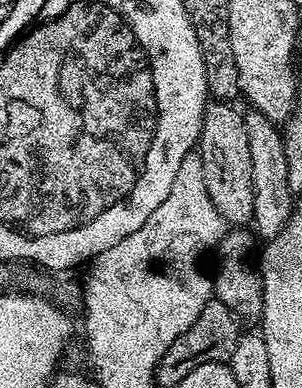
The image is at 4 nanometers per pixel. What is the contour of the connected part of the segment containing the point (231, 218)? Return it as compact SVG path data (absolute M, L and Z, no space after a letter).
M214 100L207 103L202 119L202 132L198 136L196 151L202 157L204 166L204 186L208 186L208 198L212 198L212 206L220 210L222 219L230 226L246 226L253 221L252 212L252 154L248 150L248 130L246 117L234 109L233 103L225 100Z

